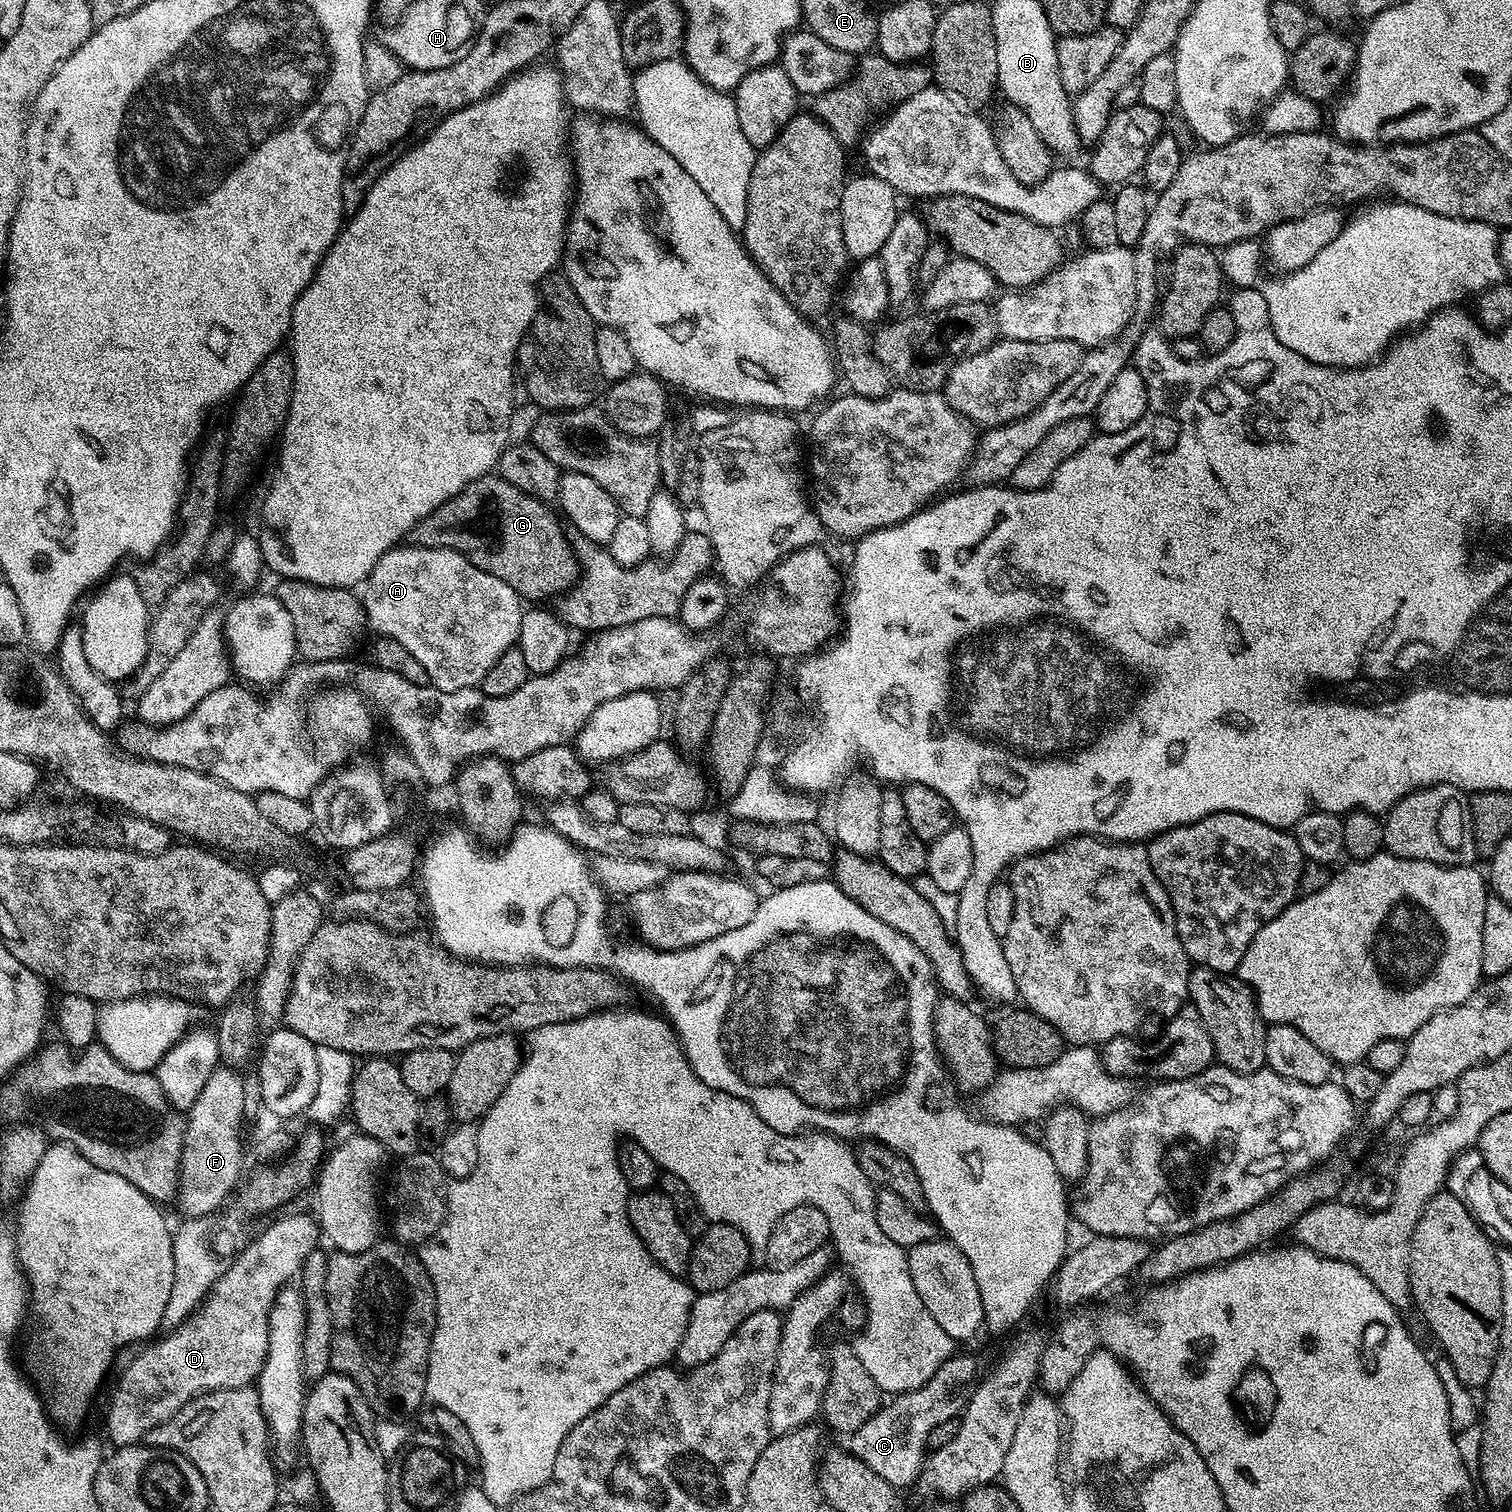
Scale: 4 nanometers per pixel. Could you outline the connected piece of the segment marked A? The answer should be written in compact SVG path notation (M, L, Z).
M404 547L389 548L386 554L382 554L382 558L378 558L374 570L363 585L362 603L364 613L368 615L368 628L371 631L376 631L376 634L380 636L394 638L394 642L402 642L402 646L406 646L406 650L410 650L410 654L414 654L414 658L418 658L418 662L422 662L422 667L426 670L431 687L443 692L457 692L463 688L477 687L483 680L486 670L490 670L490 666L494 666L494 662L498 662L498 658L502 658L502 654L506 654L506 650L510 650L519 641L520 623L525 613L525 609L520 608L522 597L510 586L506 586L506 582L502 582L502 578L494 578L494 574L486 574L486 570L478 570L478 566L469 562L461 552L455 552L449 548Z

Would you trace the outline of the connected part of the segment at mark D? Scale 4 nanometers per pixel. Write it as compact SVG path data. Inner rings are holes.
M311 1215L286 1216L276 1221L257 1240L255 1237L229 1263L233 1263L229 1268L227 1265L227 1268L221 1271L216 1285L191 1316L177 1323L180 1325L169 1336L161 1335L144 1346L149 1348L142 1349L129 1362L108 1406L108 1440L112 1446L127 1448L139 1445L143 1436L145 1439L158 1425L174 1418L176 1411L193 1396L202 1392L216 1392L219 1388L241 1388L257 1379L267 1358L267 1347L270 1343L268 1323L275 1298L291 1281L288 1279L303 1269L308 1255L317 1251L316 1236L318 1237L318 1224Z

